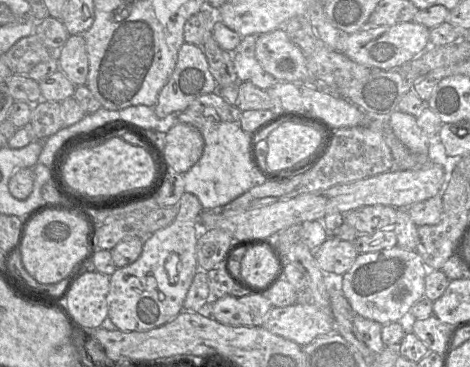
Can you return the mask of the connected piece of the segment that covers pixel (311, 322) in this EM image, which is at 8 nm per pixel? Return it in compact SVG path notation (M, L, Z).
M295 303L285 307L273 307L265 316L262 327L305 346L319 336L334 332L335 322L330 313L319 309L314 303Z

